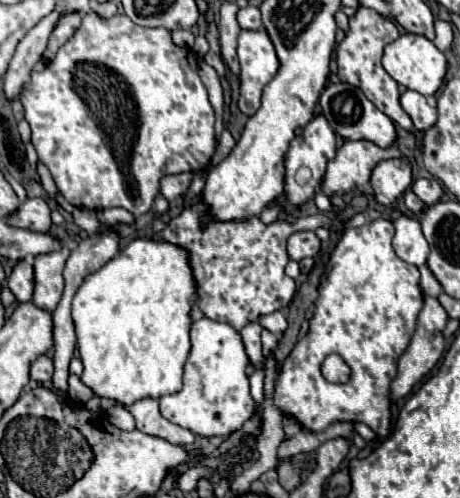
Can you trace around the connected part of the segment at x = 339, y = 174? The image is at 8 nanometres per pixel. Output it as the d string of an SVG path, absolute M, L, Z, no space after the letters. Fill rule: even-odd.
M348 140L338 148L336 158L328 162L320 190L330 196L342 196L368 184L372 168L390 158L400 158L398 146L376 148L368 140Z

